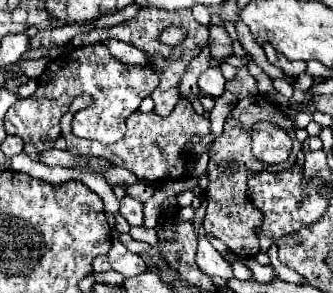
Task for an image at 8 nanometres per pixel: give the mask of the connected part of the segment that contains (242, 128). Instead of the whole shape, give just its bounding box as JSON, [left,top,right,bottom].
[204,95,302,257]

